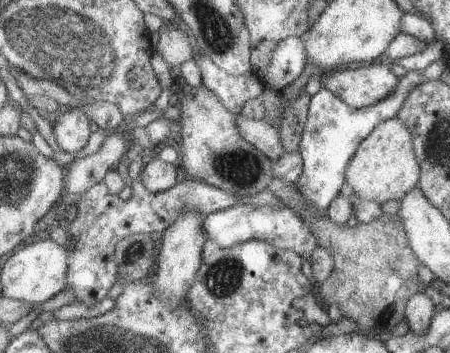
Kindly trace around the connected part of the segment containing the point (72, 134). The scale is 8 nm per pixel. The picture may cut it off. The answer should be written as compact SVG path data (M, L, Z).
M82 109L68 110L55 123L53 132L62 150L75 154L88 145L94 123Z

